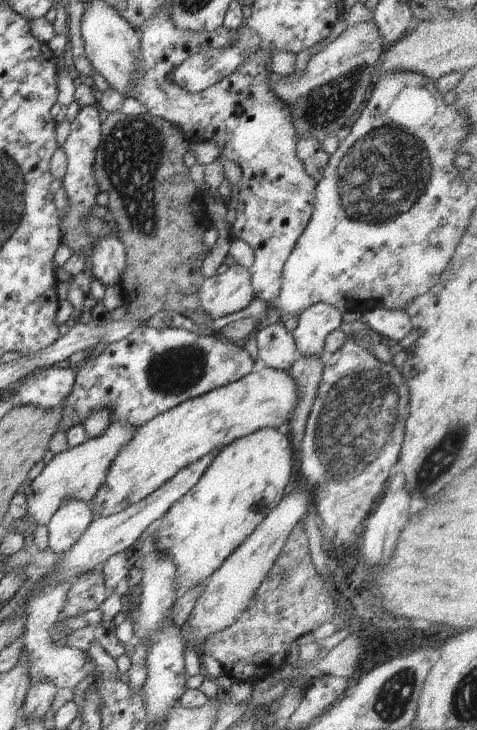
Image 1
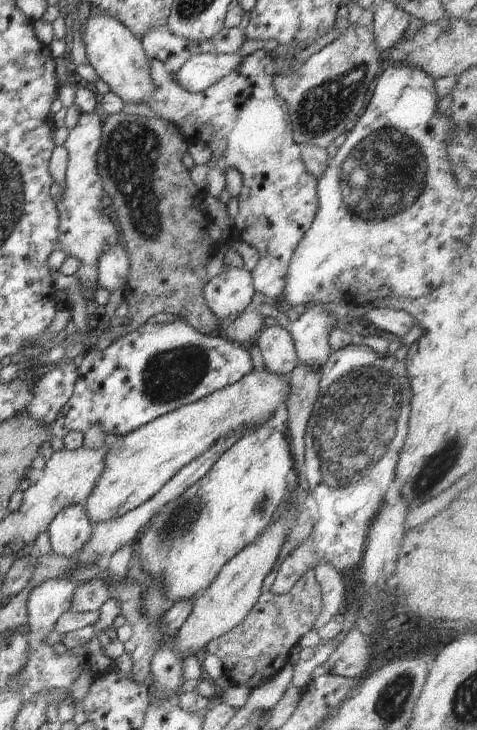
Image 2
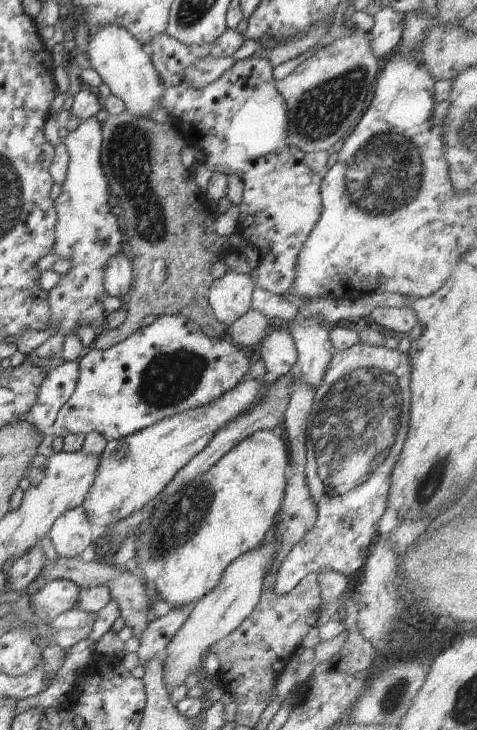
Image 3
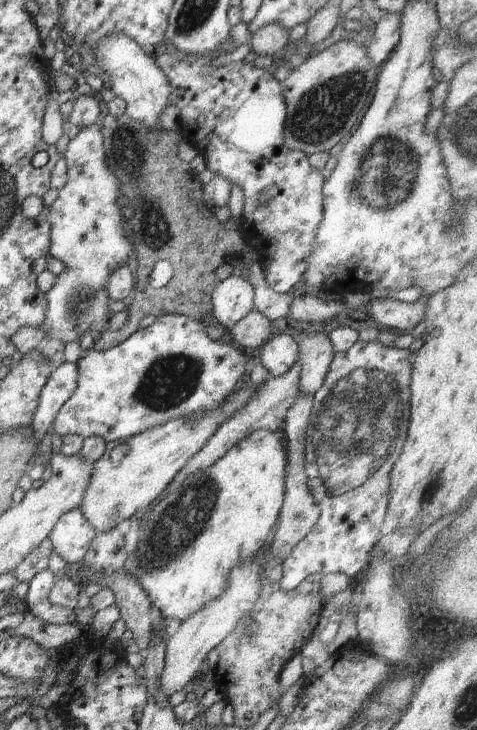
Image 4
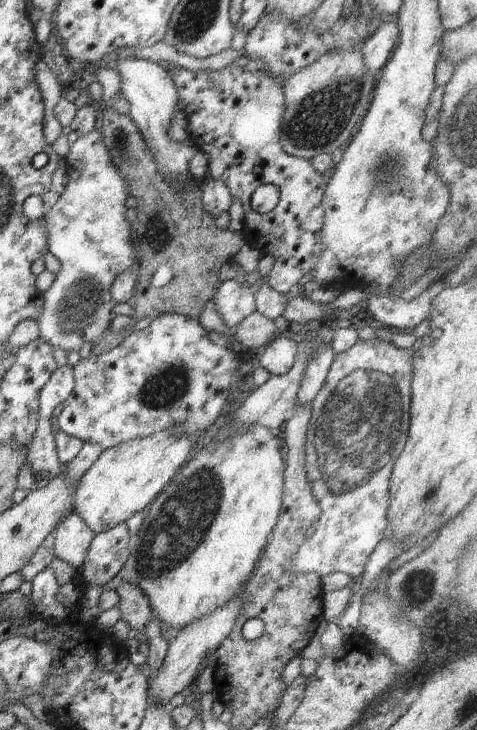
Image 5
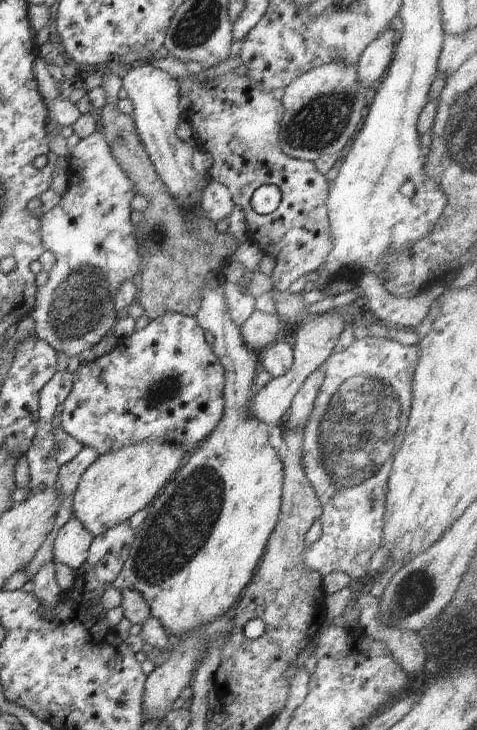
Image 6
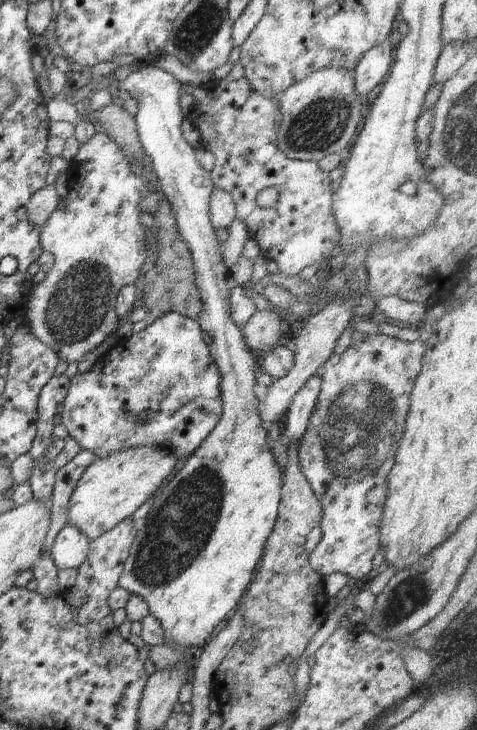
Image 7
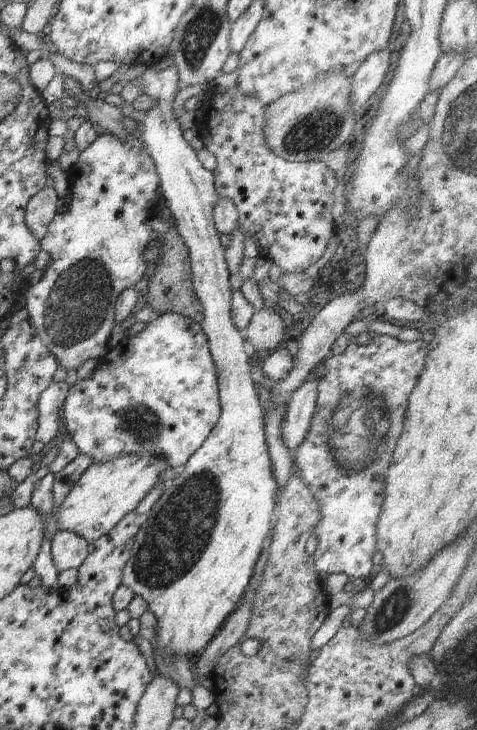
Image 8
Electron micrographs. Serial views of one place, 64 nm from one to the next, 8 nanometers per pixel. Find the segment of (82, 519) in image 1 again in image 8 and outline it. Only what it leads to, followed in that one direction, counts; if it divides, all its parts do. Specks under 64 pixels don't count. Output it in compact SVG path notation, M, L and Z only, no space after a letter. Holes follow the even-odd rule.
M58 530L52 539L51 555L57 571L63 572L79 566L86 560L89 542L79 534Z

